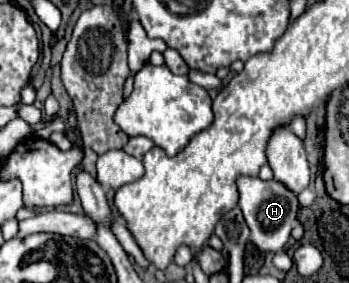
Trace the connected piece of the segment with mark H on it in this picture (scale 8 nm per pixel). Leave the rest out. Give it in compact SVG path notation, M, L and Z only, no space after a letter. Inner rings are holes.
M239 176L237 180L239 188L239 208L243 210L245 222L251 230L251 242L261 250L261 252L279 252L287 246L293 224L297 220L299 212L299 202L297 194L291 192L285 184L279 184L279 180L261 180L261 178L249 178L249 176Z

